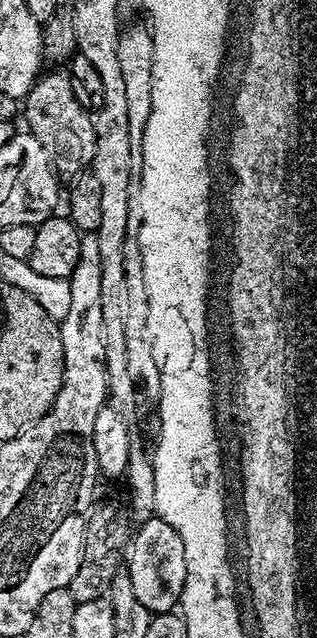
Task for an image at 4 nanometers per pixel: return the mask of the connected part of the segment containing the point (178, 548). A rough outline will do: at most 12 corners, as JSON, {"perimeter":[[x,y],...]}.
{"perimeter":[[156,515],[127,545],[135,596],[176,610],[187,575],[183,539]]}

